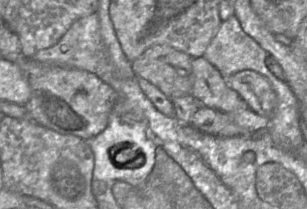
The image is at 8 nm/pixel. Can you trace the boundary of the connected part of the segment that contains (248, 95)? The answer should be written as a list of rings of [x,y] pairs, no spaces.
[[[242,70],[228,77],[227,83],[253,112],[267,118],[273,116],[277,97],[270,82],[263,75],[252,70]]]

